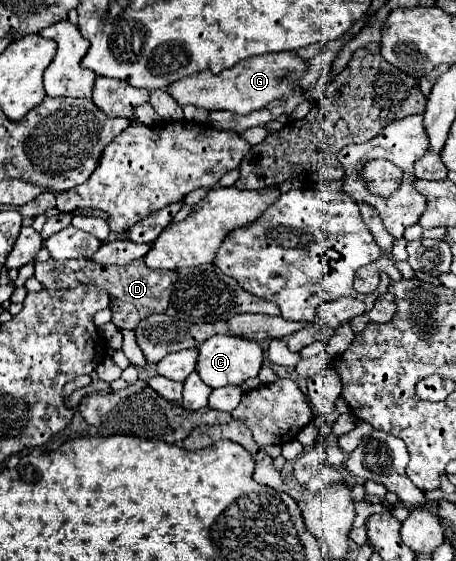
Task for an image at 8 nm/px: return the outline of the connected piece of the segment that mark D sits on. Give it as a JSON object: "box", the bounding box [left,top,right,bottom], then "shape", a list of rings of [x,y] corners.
{"box":[35,259,279,329],"shape":[[[51,259],[47,263],[35,261],[35,277],[47,289],[69,289],[77,285],[95,285],[109,295],[115,297],[113,305],[113,323],[119,329],[137,329],[137,325],[155,313],[167,313],[171,317],[189,321],[189,323],[213,323],[213,321],[229,321],[239,313],[265,313],[265,315],[279,315],[279,307],[275,303],[263,301],[245,289],[231,277],[227,277],[217,265],[209,263],[203,267],[191,267],[179,271],[159,271],[149,269],[143,259],[129,263],[127,267],[121,265],[97,265],[89,259],[77,261],[57,261]]]}

